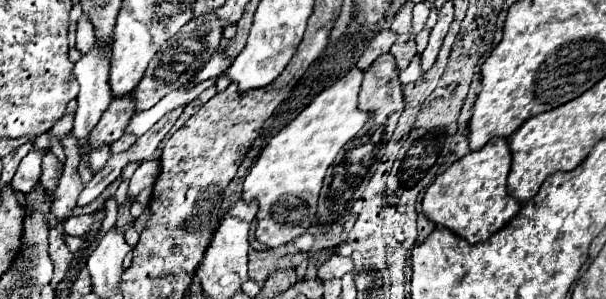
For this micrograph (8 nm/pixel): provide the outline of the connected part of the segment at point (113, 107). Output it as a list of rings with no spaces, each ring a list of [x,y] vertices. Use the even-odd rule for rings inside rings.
[[[133,96],[113,98],[113,102],[105,110],[103,118],[95,126],[95,130],[91,130],[91,134],[89,134],[91,148],[103,148],[103,146],[109,146],[115,140],[119,140],[133,114],[135,114]]]

